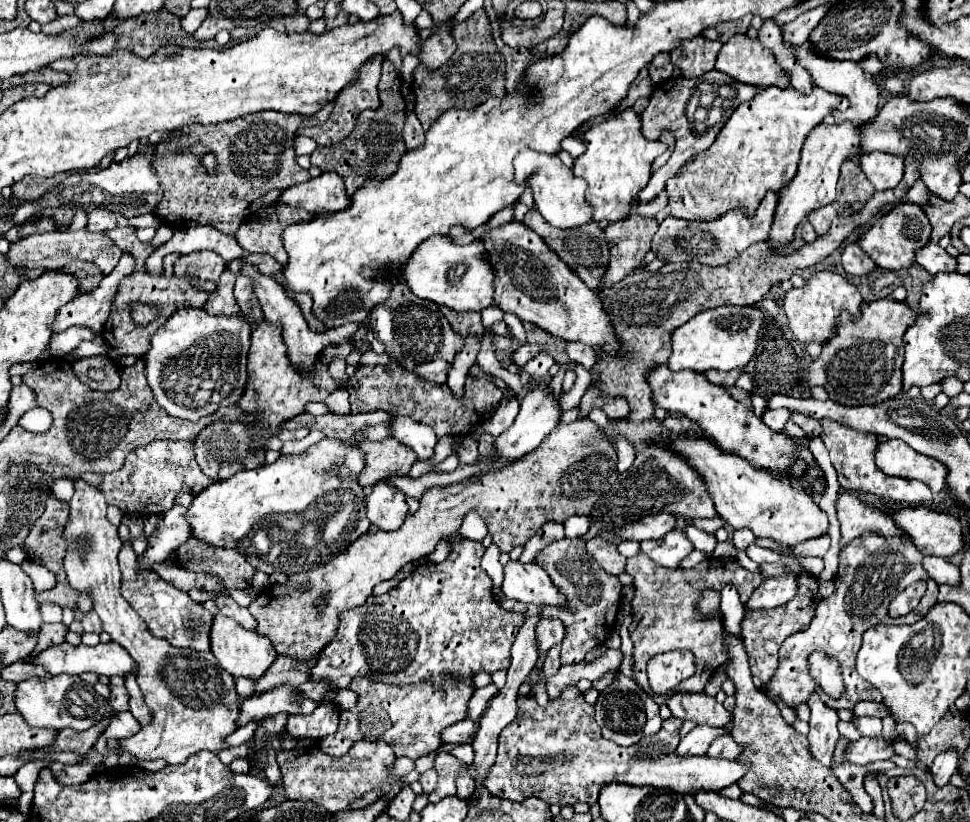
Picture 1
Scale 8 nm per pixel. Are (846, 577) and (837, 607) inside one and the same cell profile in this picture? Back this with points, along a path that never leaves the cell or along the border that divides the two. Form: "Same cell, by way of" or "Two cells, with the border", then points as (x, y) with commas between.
Same cell, by way of (842, 592)

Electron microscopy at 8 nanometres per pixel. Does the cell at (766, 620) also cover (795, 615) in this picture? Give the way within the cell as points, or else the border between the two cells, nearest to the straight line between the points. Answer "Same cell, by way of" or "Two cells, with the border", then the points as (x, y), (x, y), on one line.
Same cell, by way of (784, 617)

